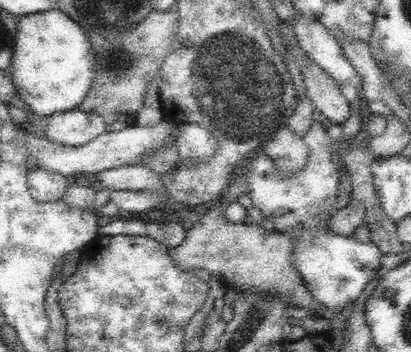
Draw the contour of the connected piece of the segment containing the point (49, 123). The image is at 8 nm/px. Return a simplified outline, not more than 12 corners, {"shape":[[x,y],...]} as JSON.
{"shape":[[78,108],[45,117],[42,134],[67,147],[84,146],[108,129]]}

